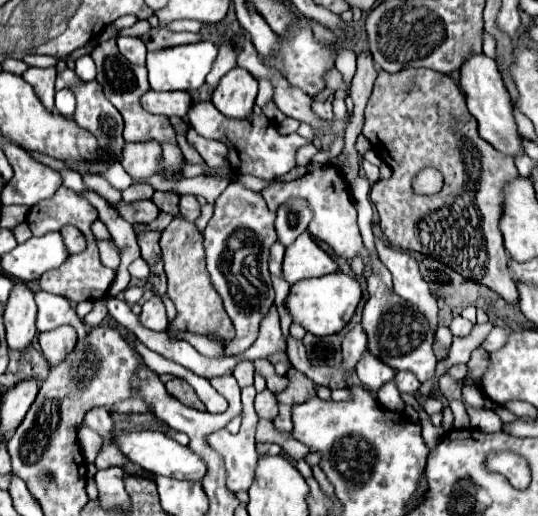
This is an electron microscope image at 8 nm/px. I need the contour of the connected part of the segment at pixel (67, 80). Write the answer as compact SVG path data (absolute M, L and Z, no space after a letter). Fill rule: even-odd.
M65 68L65 70L61 70L57 74L56 82L55 82L55 90L59 91L63 88L73 88L73 92L75 92L75 96L77 96L77 110L75 110L75 114L73 114L73 120L81 126L81 128L85 128L85 130L89 130L91 134L95 134L97 136L97 140L99 140L99 144L101 144L101 148L105 150L105 152L109 152L109 154L113 154L113 156L119 156L121 154L121 150L123 150L123 118L121 118L121 114L115 110L115 106L105 98L105 94L103 94L103 88L93 80L93 82L77 82L77 76L75 76L75 72L71 70L71 68Z

